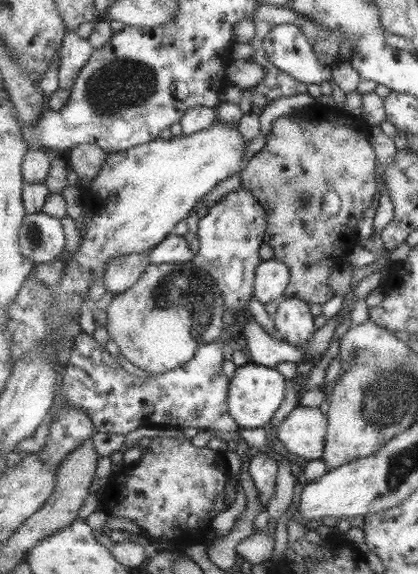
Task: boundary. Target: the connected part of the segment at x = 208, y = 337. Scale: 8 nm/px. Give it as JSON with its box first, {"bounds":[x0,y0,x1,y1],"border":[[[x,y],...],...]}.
{"bounds":[106,261,225,374],"border":[[[193,261],[149,264],[135,285],[114,296],[106,309],[107,328],[133,365],[151,374],[165,373],[191,361],[201,346],[221,340],[225,305],[218,282]]]}

